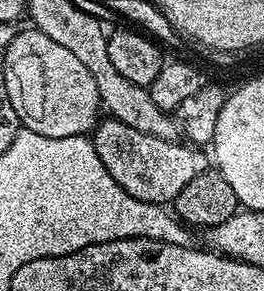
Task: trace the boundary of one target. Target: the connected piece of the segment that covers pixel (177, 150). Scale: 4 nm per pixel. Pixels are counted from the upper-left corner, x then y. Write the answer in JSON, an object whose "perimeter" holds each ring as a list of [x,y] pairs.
{"perimeter":[[[106,116],[95,125],[92,141],[96,156],[108,168],[108,176],[136,200],[170,204],[180,191],[196,176],[208,168],[208,154],[205,149],[181,141],[160,140],[160,136],[141,134],[136,128],[128,128],[120,120]]]}

